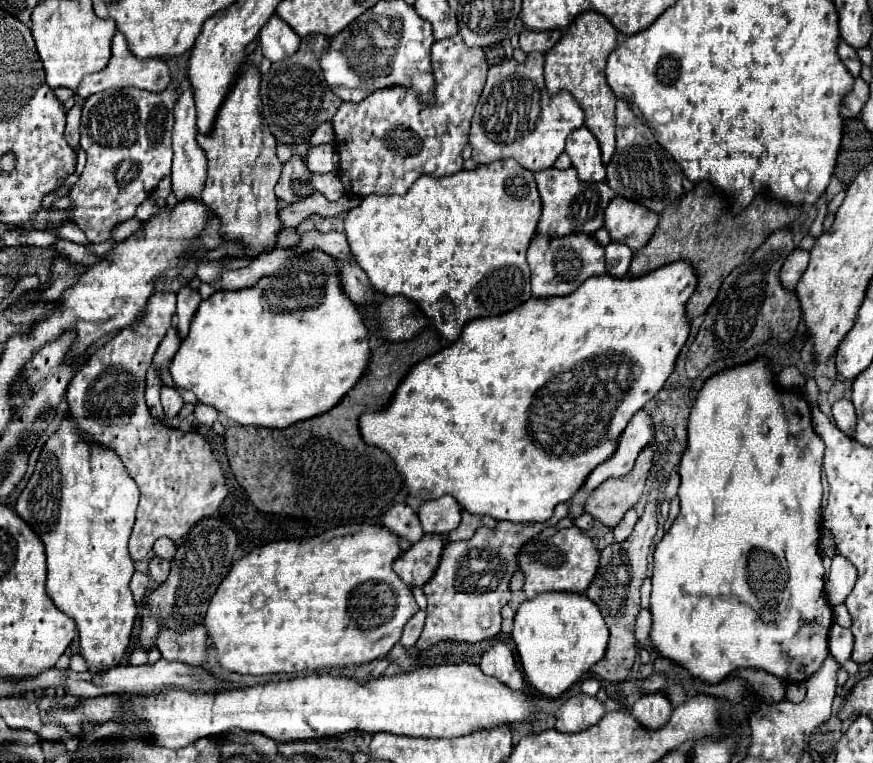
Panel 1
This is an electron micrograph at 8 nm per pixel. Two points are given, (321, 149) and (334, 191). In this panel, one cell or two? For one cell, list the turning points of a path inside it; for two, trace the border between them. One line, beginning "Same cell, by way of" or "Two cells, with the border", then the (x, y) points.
Two cells, with the border (313, 175), (337, 173)

